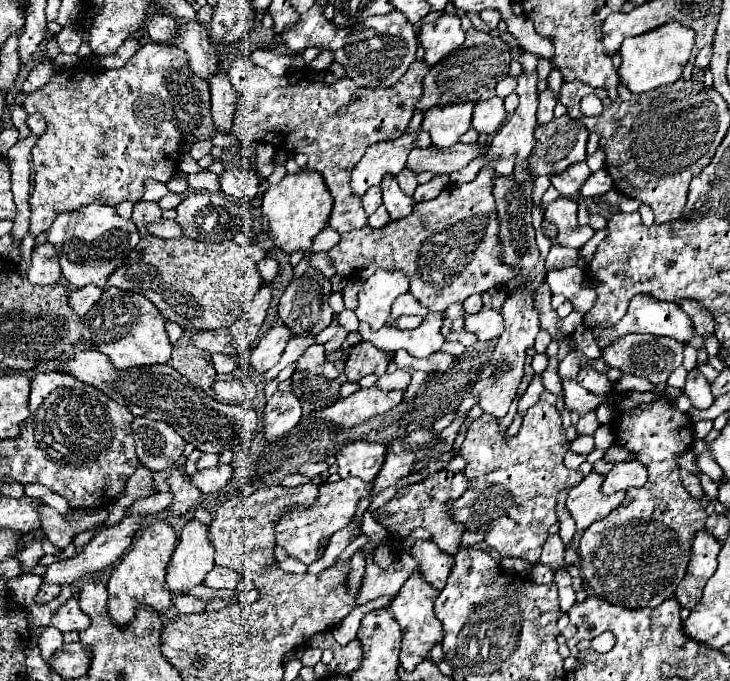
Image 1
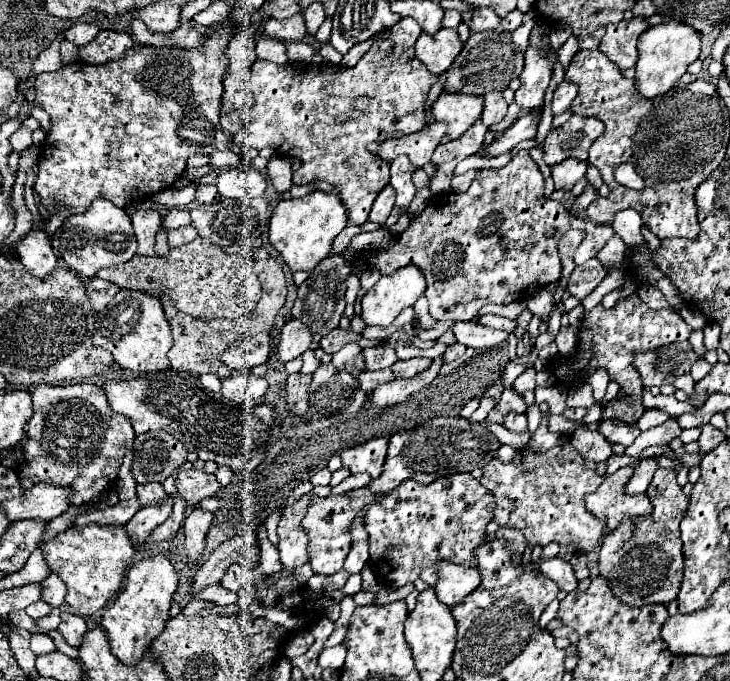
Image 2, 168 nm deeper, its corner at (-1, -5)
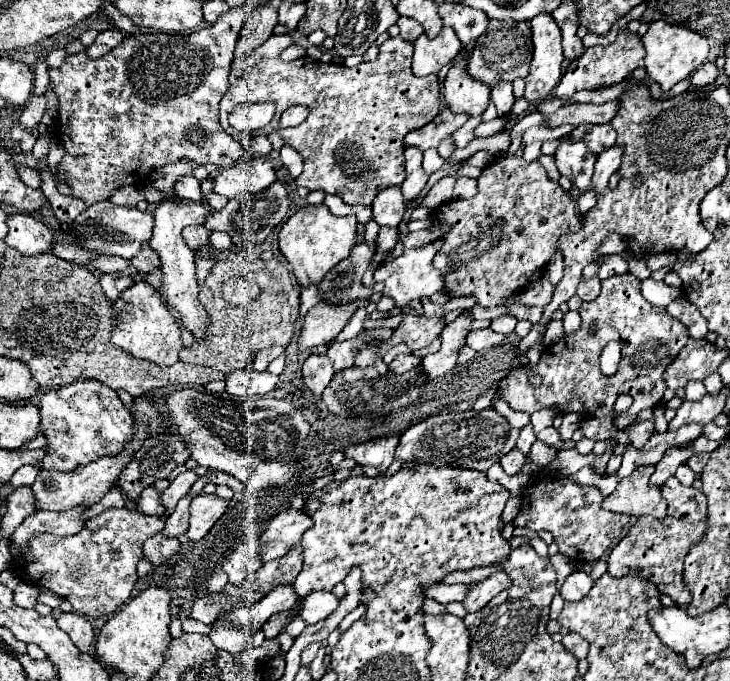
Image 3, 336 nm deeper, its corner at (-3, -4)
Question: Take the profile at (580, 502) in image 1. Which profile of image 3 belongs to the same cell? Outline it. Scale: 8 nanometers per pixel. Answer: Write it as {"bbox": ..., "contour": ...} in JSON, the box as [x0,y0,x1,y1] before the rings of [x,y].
{"bbox":[603,466,667,518],"contour":[[[643,466],[631,476],[623,478],[615,492],[603,500],[605,510],[633,514],[633,518],[653,514],[655,518],[667,516],[667,502],[661,498],[661,486],[651,486],[649,478],[655,466]]]}

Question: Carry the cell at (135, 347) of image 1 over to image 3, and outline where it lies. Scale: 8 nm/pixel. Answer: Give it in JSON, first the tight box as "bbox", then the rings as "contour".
{"bbox":[113,282,183,366],"contour":[[[135,282],[129,290],[125,290],[119,300],[113,304],[113,312],[117,318],[117,330],[113,330],[115,346],[129,350],[135,358],[151,360],[159,366],[171,366],[179,360],[179,352],[183,350],[181,328],[169,312],[161,294],[147,282]]]}

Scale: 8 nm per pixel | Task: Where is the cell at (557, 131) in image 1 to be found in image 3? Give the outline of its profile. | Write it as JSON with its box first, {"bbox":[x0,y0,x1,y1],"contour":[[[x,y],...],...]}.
{"bbox":[571,124,617,154],"contour":[[[611,124],[579,126],[571,132],[571,136],[585,142],[593,154],[601,154],[601,152],[609,150],[611,146],[615,146],[615,140],[617,140],[617,132],[613,130]]]}

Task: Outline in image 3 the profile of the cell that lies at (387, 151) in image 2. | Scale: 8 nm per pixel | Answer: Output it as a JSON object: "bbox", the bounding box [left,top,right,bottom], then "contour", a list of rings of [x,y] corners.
{"bbox":[405,106,469,150],"contour":[[[447,106],[423,128],[413,130],[405,136],[405,144],[407,146],[417,146],[419,150],[427,150],[433,146],[439,146],[439,142],[453,134],[455,130],[459,130],[465,122],[469,120],[467,114],[453,114]]]}

